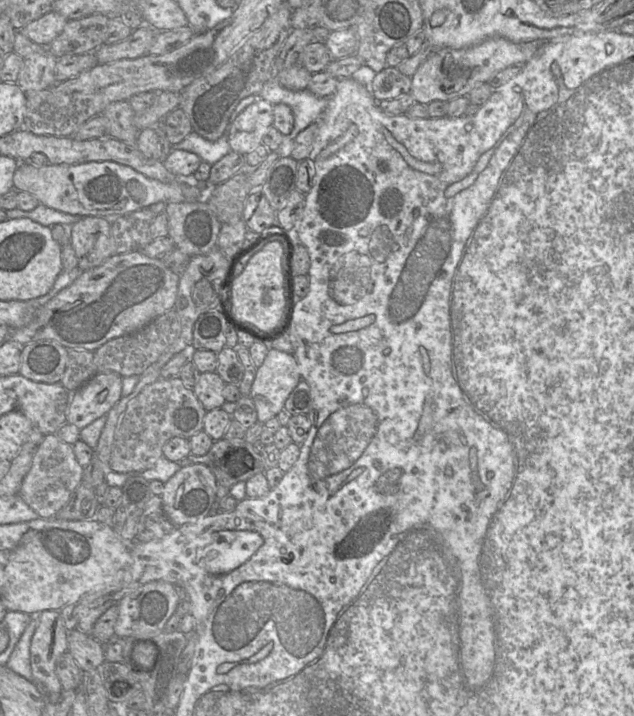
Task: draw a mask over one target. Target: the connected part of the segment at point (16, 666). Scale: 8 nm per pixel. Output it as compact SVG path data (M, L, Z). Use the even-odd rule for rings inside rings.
M32 616L30 623L24 630L6 665L9 669L30 681L42 693L45 699L47 693L43 691L42 685L35 679L31 670L30 647L36 627L37 616Z

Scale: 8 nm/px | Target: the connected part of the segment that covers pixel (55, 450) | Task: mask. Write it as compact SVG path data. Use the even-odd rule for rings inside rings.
M56 434L44 435L22 482L19 495L41 518L56 517L82 482L83 471L84 468L74 454L73 445L64 442Z

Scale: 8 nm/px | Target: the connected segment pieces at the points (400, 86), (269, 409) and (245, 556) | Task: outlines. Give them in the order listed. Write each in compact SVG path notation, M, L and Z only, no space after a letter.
M385 67L376 73L372 81L372 95L376 101L396 98L410 93L411 77L402 74L396 67Z
M269 349L251 387L257 420L265 423L284 409L284 404L301 380L301 374L293 354Z
M222 530L216 532L209 545L197 552L197 563L211 575L223 575L247 562L263 545L263 537L254 531Z

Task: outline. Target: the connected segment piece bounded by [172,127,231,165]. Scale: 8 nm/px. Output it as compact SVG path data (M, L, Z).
M228 127L216 141L208 141L192 131L183 141L172 145L172 150L185 150L200 157L204 162L213 165L231 151L228 143Z

